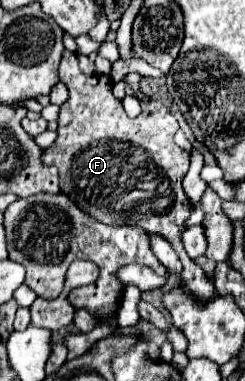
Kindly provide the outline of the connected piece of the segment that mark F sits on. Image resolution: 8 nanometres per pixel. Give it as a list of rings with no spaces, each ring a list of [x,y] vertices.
[[[64,51],[60,61],[60,81],[68,87],[70,97],[64,105],[60,105],[58,115],[58,137],[52,147],[42,151],[42,165],[56,167],[60,173],[60,185],[62,193],[66,193],[82,211],[92,215],[96,221],[102,221],[106,225],[140,225],[150,235],[166,237],[174,251],[178,253],[184,271],[182,279],[186,283],[194,283],[194,297],[200,301],[210,301],[214,295],[214,283],[212,279],[186,255],[182,245],[182,233],[186,229],[186,221],[194,211],[194,205],[190,205],[190,199],[186,197],[186,191],[182,189],[182,179],[188,171],[190,155],[188,151],[180,149],[174,143],[174,133],[178,129],[176,117],[168,111],[168,107],[160,101],[148,101],[144,105],[144,111],[130,119],[122,107],[122,101],[118,101],[112,93],[112,81],[108,75],[84,75],[78,69],[76,55],[70,51]]]

